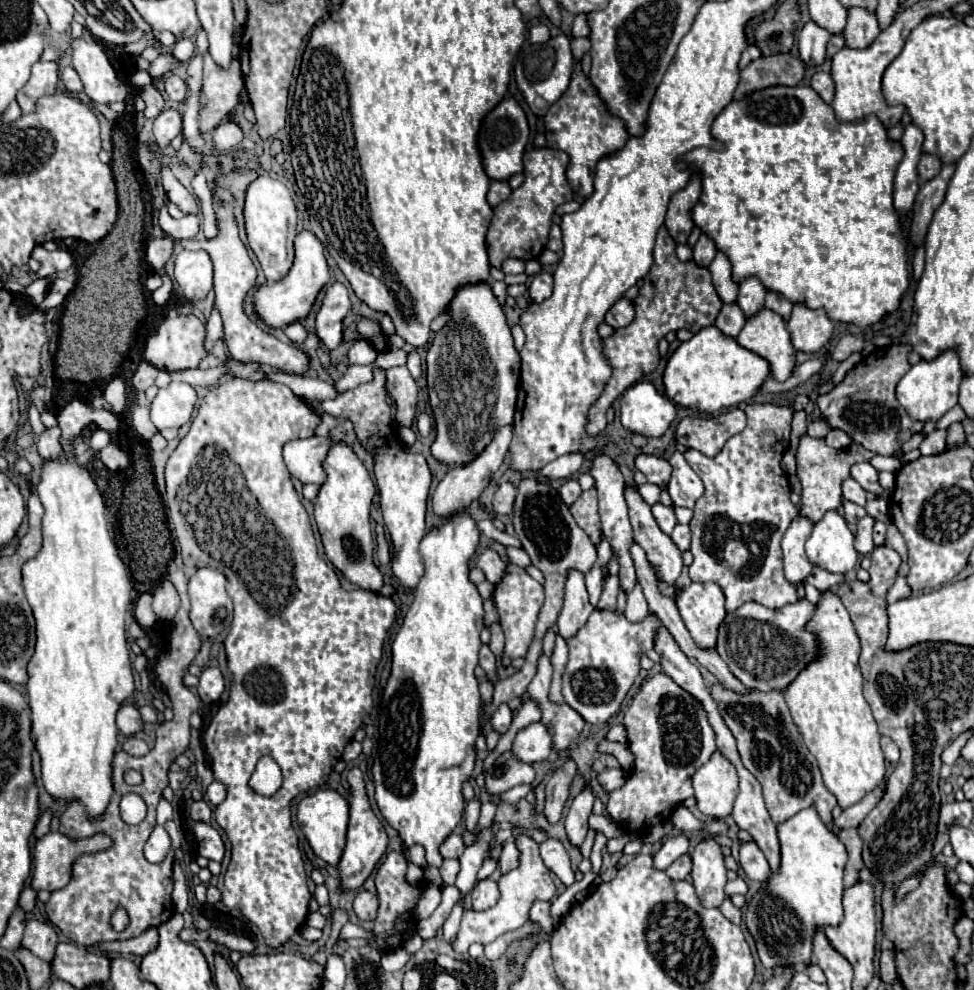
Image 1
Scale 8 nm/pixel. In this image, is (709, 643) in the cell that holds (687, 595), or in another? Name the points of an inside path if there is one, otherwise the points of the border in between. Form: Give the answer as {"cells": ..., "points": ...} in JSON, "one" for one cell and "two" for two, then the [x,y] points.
{"cells":"one","points":[[682,604]]}

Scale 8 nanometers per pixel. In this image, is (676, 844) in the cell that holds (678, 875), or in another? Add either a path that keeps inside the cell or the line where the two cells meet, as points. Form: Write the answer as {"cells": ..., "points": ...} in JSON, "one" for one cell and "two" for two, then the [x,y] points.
{"cells":"two","points":[[665,871],[679,857],[682,857],[683,855],[687,854]]}

